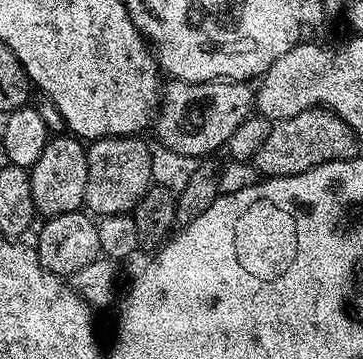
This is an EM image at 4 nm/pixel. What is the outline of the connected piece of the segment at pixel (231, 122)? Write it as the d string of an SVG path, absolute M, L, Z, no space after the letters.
M170 80L164 86L159 98L159 108L155 114L155 130L159 145L179 152L184 158L205 159L217 148L228 146L231 135L235 135L235 127L243 123L254 112L255 89L252 84L244 81L205 81L202 85L191 85L187 81Z

